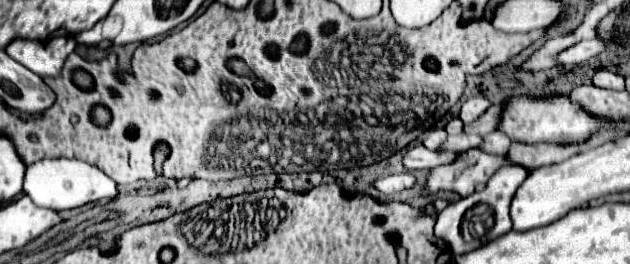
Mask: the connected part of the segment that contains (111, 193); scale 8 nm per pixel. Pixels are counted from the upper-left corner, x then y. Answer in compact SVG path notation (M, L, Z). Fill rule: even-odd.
M42 159L26 169L24 193L38 205L54 211L84 207L96 201L112 201L118 197L116 183L98 167L78 159Z

